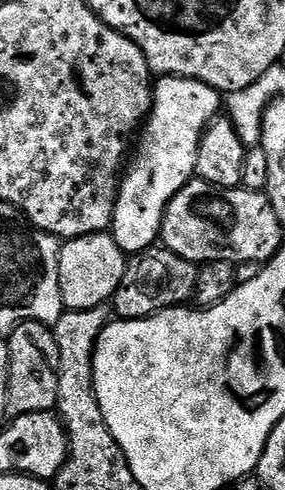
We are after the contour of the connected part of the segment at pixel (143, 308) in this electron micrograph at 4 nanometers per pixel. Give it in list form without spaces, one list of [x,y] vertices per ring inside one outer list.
[[[164,247],[132,254],[125,262],[123,280],[119,282],[113,296],[112,312],[126,321],[137,321],[140,317],[151,317],[164,309],[184,306],[193,301],[197,271],[198,266],[194,262],[183,259]]]

